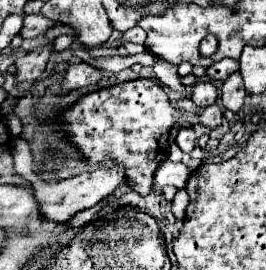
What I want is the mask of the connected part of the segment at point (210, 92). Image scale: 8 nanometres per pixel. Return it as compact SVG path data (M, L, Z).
M197 82L192 88L192 99L199 108L214 104L217 96L217 88L210 82Z

